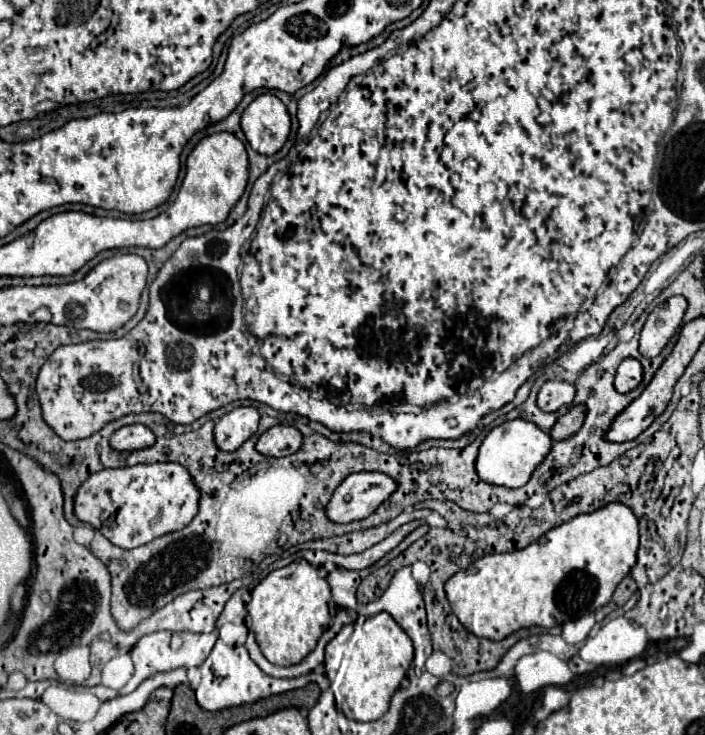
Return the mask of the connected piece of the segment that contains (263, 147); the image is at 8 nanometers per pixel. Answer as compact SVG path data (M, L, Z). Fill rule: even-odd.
M272 94L258 96L242 114L242 132L256 152L276 154L290 134L286 106Z

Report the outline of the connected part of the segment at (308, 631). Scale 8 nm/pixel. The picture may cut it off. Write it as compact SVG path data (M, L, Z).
M304 558L270 572L254 590L252 600L246 604L250 628L268 662L278 666L298 664L306 654L316 648L318 638L330 626L330 586L318 576L318 570Z

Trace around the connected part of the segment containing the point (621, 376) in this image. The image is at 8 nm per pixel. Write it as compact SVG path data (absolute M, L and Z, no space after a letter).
M626 358L616 372L616 380L614 380L614 388L620 394L626 394L630 390L634 390L642 380L642 366L638 360L634 358Z

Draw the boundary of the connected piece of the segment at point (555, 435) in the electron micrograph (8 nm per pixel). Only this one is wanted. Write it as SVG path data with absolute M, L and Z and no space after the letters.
M584 404L568 408L568 412L562 414L556 420L556 424L552 426L552 430L550 430L552 440L566 440L566 438L574 436L580 430L580 426L582 426L584 416L586 416L586 406Z

